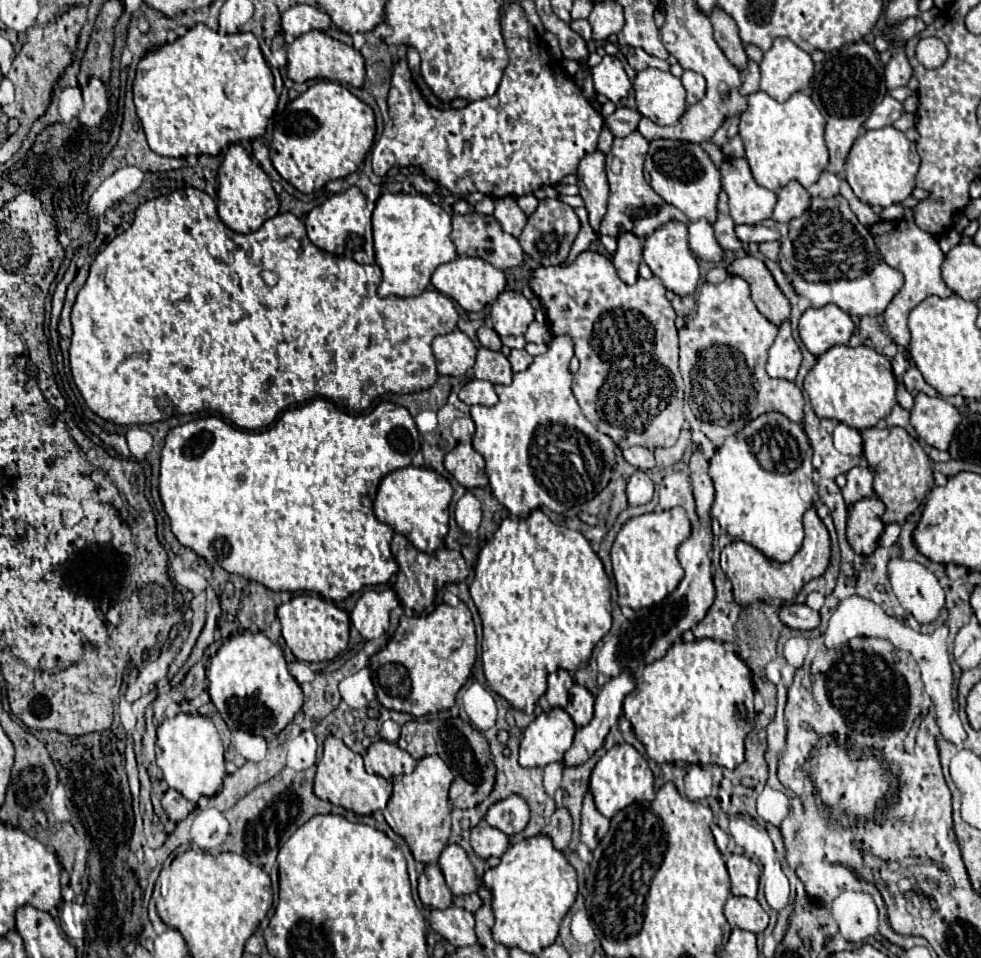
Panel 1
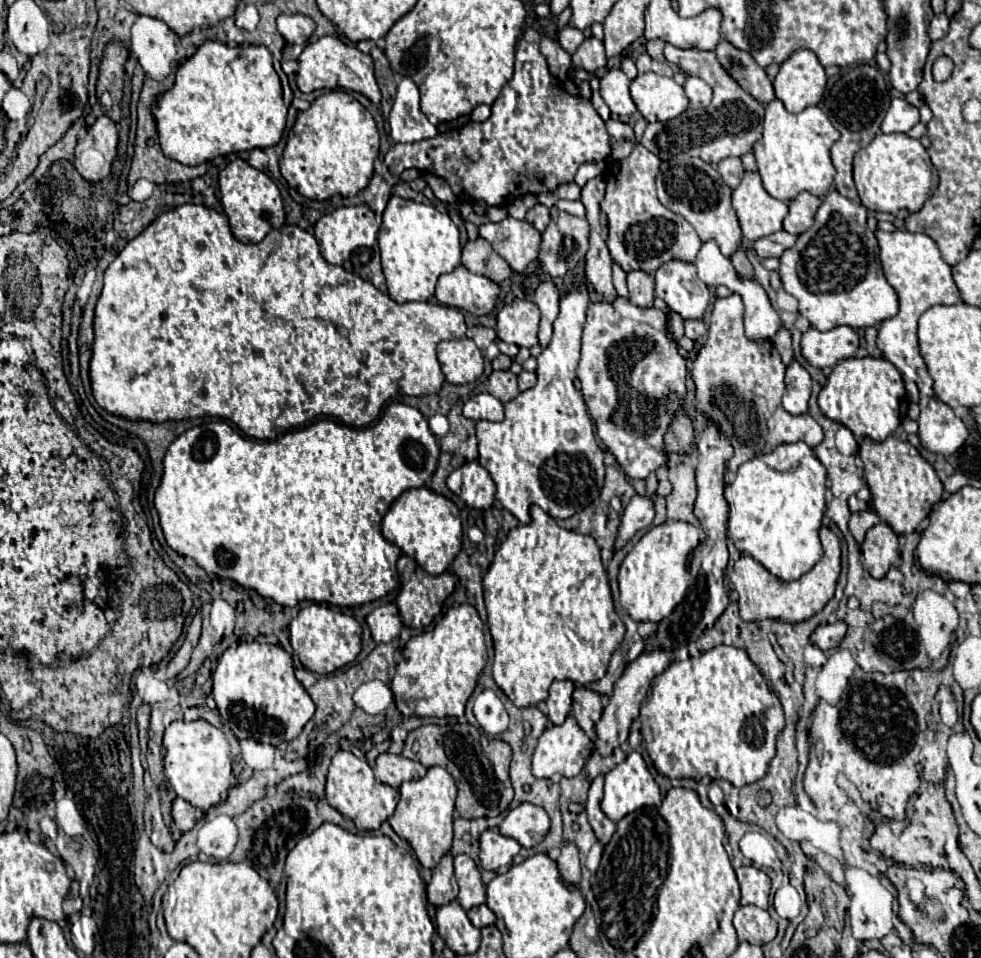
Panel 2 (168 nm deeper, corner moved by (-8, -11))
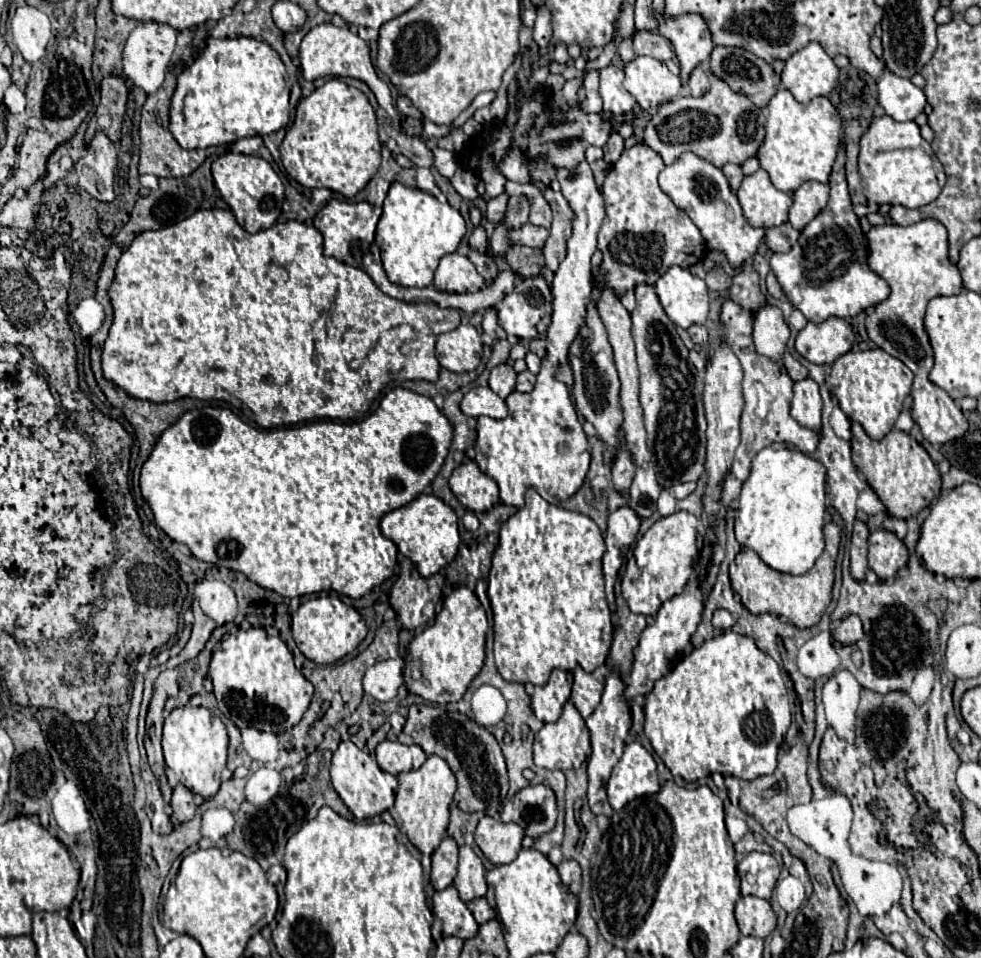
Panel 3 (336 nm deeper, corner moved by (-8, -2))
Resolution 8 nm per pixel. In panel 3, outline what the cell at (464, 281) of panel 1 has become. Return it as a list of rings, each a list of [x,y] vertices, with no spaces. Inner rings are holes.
[[[450,253],[440,259],[434,273],[434,287],[446,293],[474,293],[484,287],[484,279],[468,257]]]

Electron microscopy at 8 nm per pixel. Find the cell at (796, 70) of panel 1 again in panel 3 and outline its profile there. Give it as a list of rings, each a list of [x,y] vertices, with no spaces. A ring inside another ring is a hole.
[[[812,41],[786,61],[782,85],[798,103],[808,103],[818,95],[828,95],[836,87],[838,73],[838,67],[826,51]]]

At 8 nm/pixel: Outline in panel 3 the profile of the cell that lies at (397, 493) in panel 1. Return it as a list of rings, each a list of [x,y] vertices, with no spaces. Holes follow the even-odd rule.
[[[418,495],[408,505],[386,513],[380,521],[380,529],[384,537],[392,539],[402,555],[412,559],[418,573],[422,577],[430,577],[446,567],[458,551],[460,535],[458,535],[458,517],[450,505],[446,505],[436,495]]]

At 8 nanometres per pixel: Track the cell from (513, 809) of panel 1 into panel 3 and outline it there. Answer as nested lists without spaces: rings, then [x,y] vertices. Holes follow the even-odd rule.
[[[530,785],[518,791],[500,815],[504,823],[518,823],[528,837],[536,839],[548,833],[556,823],[556,797],[546,785]]]

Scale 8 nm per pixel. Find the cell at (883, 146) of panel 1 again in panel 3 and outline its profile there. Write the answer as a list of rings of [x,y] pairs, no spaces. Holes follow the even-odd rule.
[[[888,115],[872,119],[868,131],[862,135],[858,171],[862,177],[862,191],[868,201],[878,205],[902,205],[908,209],[932,203],[940,195],[947,179],[931,144],[922,139],[918,125],[914,121],[898,123]]]

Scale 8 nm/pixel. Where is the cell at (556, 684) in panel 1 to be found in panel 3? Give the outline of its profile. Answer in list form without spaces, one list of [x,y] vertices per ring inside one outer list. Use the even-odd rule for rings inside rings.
[[[554,669],[548,683],[542,687],[536,687],[532,695],[532,711],[538,719],[544,723],[556,721],[562,715],[562,707],[570,697],[572,687],[572,673]]]

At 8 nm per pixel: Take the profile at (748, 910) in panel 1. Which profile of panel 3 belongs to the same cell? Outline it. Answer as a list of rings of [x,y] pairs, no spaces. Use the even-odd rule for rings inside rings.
[[[742,897],[736,903],[736,921],[742,935],[754,935],[754,937],[768,937],[776,927],[776,915],[766,899],[758,897]]]

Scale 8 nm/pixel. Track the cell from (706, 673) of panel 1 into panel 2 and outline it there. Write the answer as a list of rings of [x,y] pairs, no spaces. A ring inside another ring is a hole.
[[[722,644],[700,654],[698,658],[672,662],[662,676],[656,676],[650,698],[642,704],[640,722],[646,750],[660,774],[670,780],[700,780],[704,776],[724,778],[736,788],[742,788],[766,776],[768,764],[776,754],[776,736],[784,730],[784,712],[776,692],[748,658],[748,652]]]

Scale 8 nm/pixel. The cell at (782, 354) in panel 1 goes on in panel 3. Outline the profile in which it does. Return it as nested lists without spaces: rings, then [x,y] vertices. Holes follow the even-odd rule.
[[[806,377],[798,383],[794,383],[792,391],[794,391],[792,407],[790,407],[792,417],[798,423],[802,423],[804,427],[820,431],[822,399],[820,399],[820,393],[818,393],[818,383],[814,383],[814,379]]]

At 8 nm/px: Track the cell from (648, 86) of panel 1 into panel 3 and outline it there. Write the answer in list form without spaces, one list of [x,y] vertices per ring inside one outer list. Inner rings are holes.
[[[636,57],[626,63],[624,73],[624,87],[648,113],[654,113],[662,103],[668,103],[682,93],[680,77],[654,57]]]

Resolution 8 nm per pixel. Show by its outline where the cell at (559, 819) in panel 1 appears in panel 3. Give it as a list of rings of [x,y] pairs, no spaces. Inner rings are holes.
[[[564,859],[564,861],[558,865],[558,873],[560,873],[562,883],[564,883],[574,895],[578,895],[580,883],[582,883],[582,869],[578,867],[578,863],[574,863],[574,859]]]

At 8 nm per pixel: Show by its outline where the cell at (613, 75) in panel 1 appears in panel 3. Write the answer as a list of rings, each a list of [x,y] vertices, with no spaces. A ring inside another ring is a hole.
[[[616,65],[604,67],[600,71],[600,97],[604,99],[604,109],[612,111],[614,115],[622,115],[632,111],[636,99],[624,89],[624,71]]]

